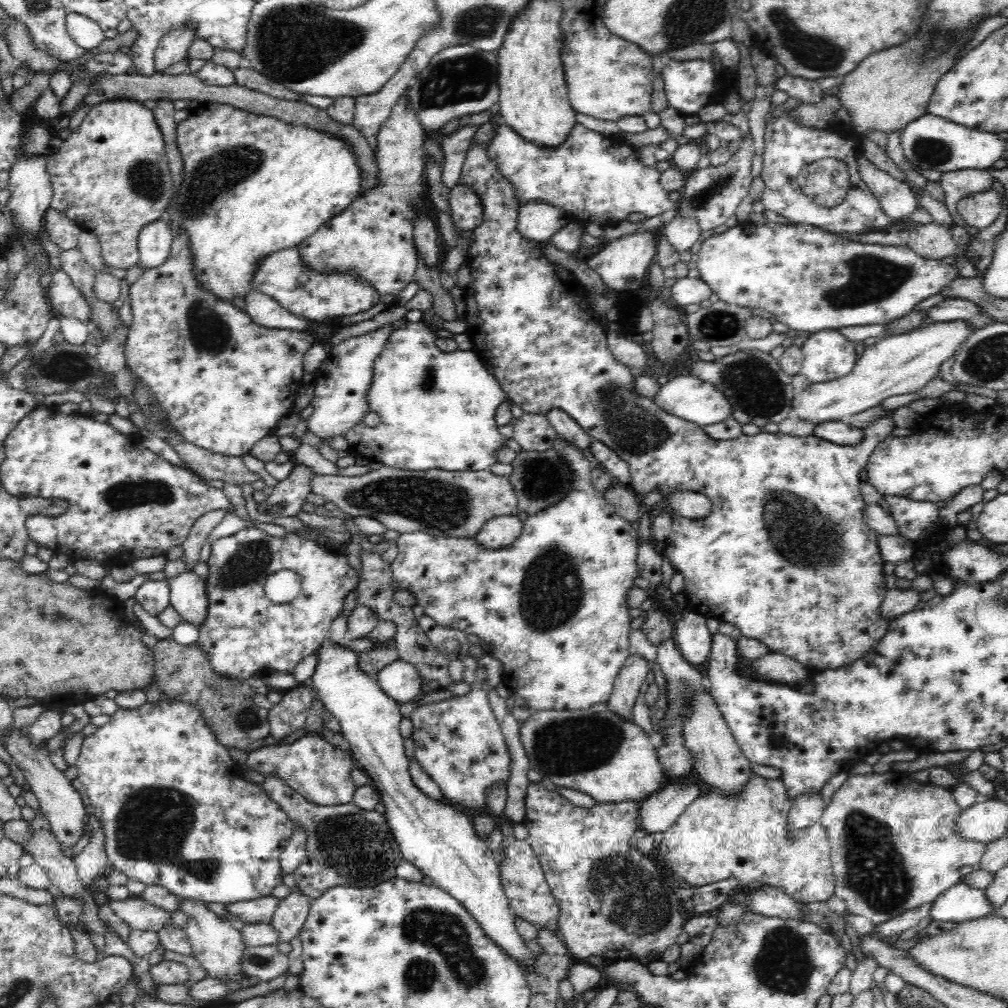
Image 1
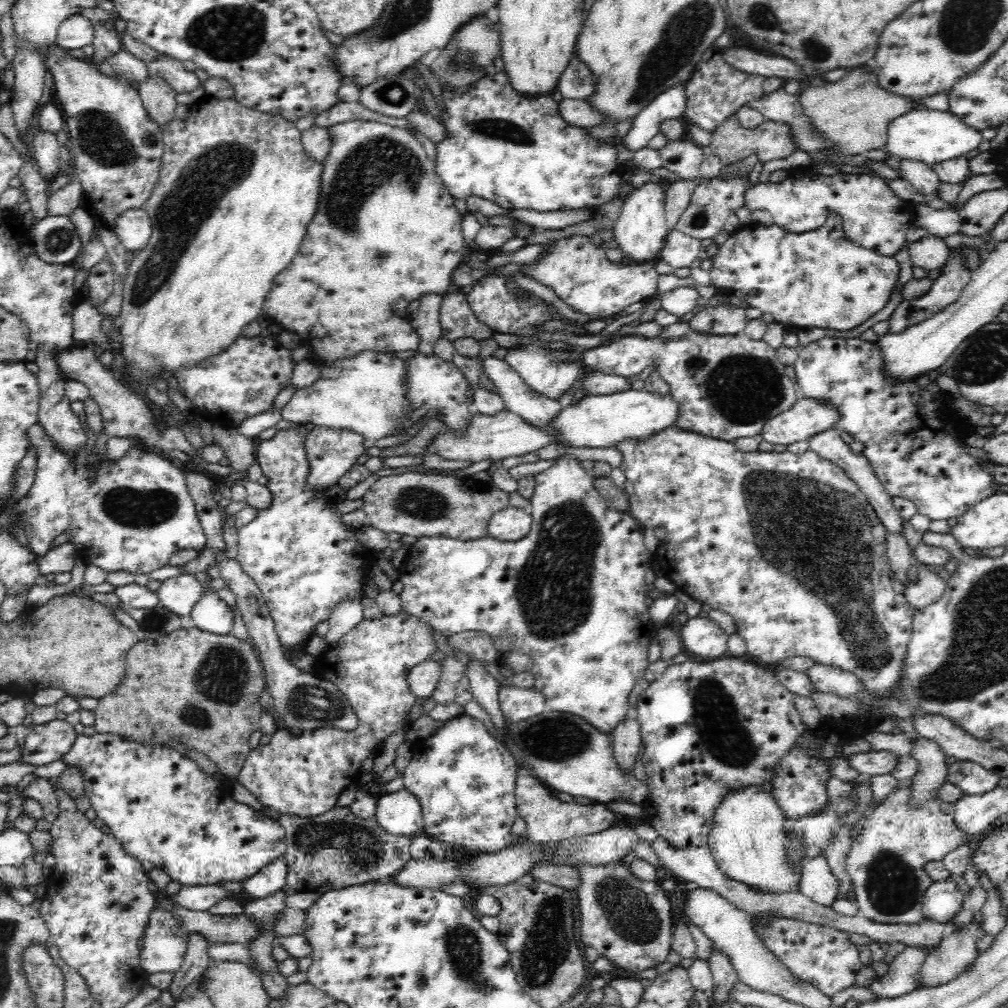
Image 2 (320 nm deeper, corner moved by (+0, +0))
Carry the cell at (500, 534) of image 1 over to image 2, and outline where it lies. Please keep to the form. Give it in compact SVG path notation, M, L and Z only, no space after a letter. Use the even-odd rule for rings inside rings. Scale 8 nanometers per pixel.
M512 505L495 512L489 520L487 534L501 542L514 542L528 536L532 528L529 508Z

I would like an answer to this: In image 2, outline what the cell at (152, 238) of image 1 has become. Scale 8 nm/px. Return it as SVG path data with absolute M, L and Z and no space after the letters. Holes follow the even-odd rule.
M128 208L114 220L114 232L126 250L136 253L144 248L151 234L151 218L145 210Z

